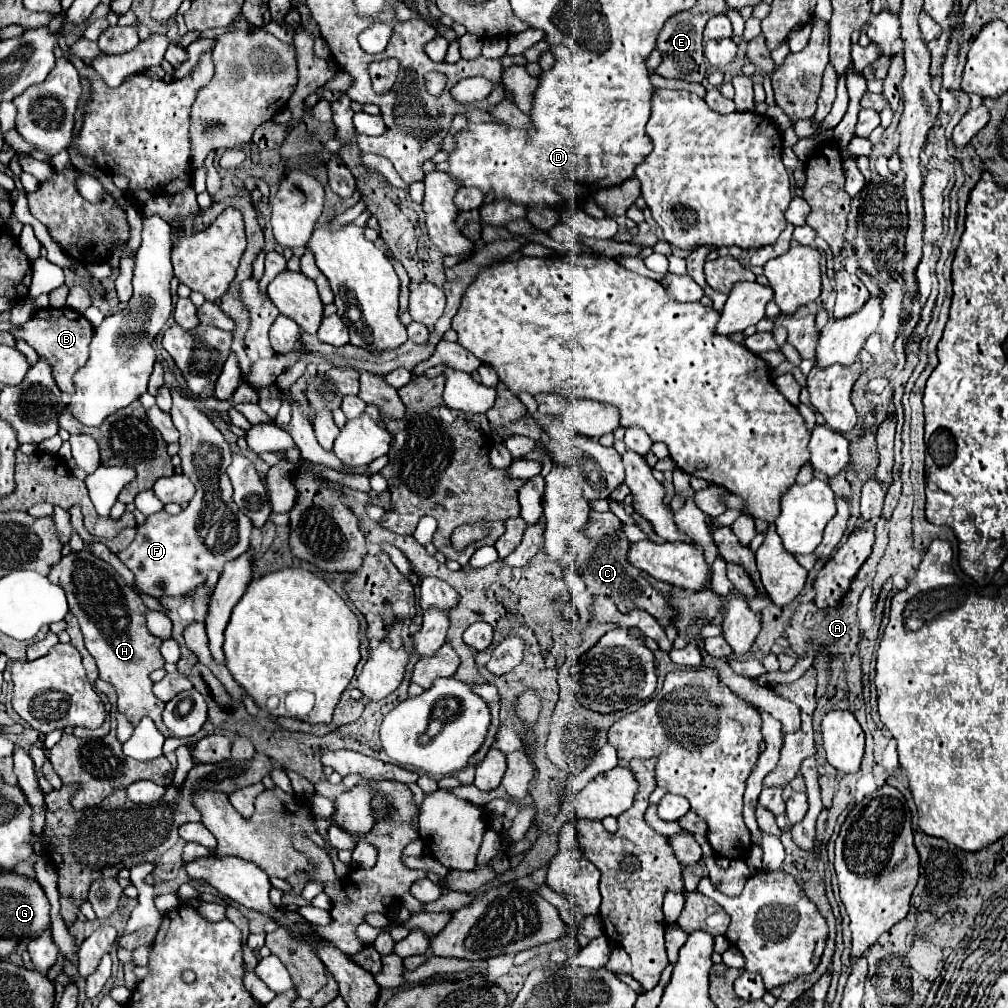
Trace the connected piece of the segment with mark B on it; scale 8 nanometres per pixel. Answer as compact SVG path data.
M70 307L40 309L22 325L22 329L12 331L14 337L24 339L40 357L50 361L54 381L60 387L64 399L70 399L74 395L72 377L74 377L74 373L78 369L82 369L82 365L86 365L86 361L90 357L88 345L92 341L92 333L94 333L94 327L90 325L90 321L82 313L78 313L78 311L70 309Z

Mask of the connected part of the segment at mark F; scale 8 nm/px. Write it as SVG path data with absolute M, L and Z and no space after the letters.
M172 393L172 421L180 431L180 459L182 471L196 485L196 495L178 515L158 511L136 527L134 541L118 553L120 561L134 573L136 589L150 597L186 597L202 585L208 573L222 571L226 563L238 559L250 549L252 521L240 513L232 501L232 485L226 475L226 467L232 461L230 445L214 423L202 415L194 403Z

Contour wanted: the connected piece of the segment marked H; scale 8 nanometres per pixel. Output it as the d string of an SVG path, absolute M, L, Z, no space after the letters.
M86 549L64 555L56 565L50 567L48 579L66 591L70 611L80 623L86 649L96 659L100 679L110 681L116 687L118 711L124 713L132 725L148 715L150 719L154 719L156 727L166 737L170 737L162 719L165 703L154 697L154 683L150 679L150 673L158 667L164 667L166 663L160 655L162 639L154 637L148 631L148 607L142 603L142 597L136 593L136 589L126 585L126 581L106 561L94 557Z

